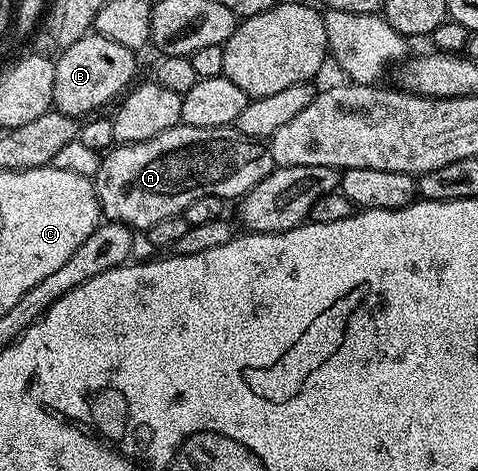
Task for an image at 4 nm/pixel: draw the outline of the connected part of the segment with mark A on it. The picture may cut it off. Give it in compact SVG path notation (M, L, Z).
M181 124L145 142L113 145L101 158L104 159L101 160L100 167L97 168L96 174L94 173L94 185L96 187L96 195L100 201L100 213L107 221L124 222L136 232L148 231L151 226L158 224L158 220L166 220L166 216L183 214L186 207L190 204L194 204L194 200L198 200L198 196L218 196L225 200L231 200L231 198L233 198L233 200L239 200L243 198L244 195L249 194L262 180L266 180L266 176L271 174L274 169L271 149L269 149L263 141L242 136L242 132L238 132L235 125L198 128L197 126L185 126Z

